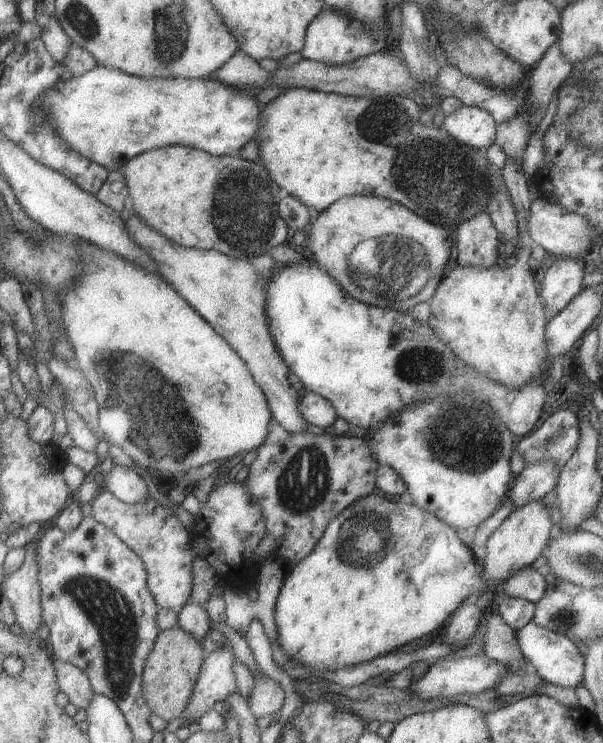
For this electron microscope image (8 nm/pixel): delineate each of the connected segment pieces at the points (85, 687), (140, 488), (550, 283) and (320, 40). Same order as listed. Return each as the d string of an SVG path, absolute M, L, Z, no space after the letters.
M54 659L59 690L68 695L69 702L79 710L87 710L95 692L88 676L72 663Z
M115 465L104 475L104 489L112 492L121 501L137 503L143 501L148 495L148 486L135 469Z
M570 257L558 258L547 268L541 292L548 318L557 315L583 289L584 262Z
M325 7L308 25L305 47L301 50L301 54L306 59L339 65L360 59L362 56L379 53L384 51L384 48L386 48L386 35L360 19L351 17L347 12Z

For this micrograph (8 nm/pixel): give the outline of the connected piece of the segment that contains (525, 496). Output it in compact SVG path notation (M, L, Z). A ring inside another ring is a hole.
M539 462L526 465L522 472L514 477L507 498L512 502L513 510L538 501L555 488L559 472L551 462Z

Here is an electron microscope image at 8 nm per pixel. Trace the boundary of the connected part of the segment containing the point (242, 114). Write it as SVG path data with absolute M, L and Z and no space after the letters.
M97 65L92 70L85 72L83 75L72 76L66 82L62 81L61 83L56 83L52 89L44 91L37 98L37 118L41 119L42 123L48 123L49 128L53 129L53 131L63 140L63 142L66 143L72 150L75 150L80 156L105 166L109 171L122 171L128 160L133 159L135 156L138 156L143 152L165 146L184 145L199 148L204 152L216 154L216 156L222 156L222 154L232 154L232 152L234 152L234 154L238 154L240 148L242 148L246 142L257 138L259 116L262 112L262 108L260 108L260 106L258 106L256 103L256 95L243 93L238 89L222 84L220 81L209 79L208 77L200 77L199 79L147 79L128 74L127 72L115 68L101 67L100 65Z

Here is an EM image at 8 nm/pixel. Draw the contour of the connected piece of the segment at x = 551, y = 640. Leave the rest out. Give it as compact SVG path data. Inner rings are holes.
M534 620L515 631L515 635L523 655L530 660L536 668L538 676L543 678L546 683L551 682L566 688L580 686L584 676L585 656L580 653L578 644L571 638L538 626Z

